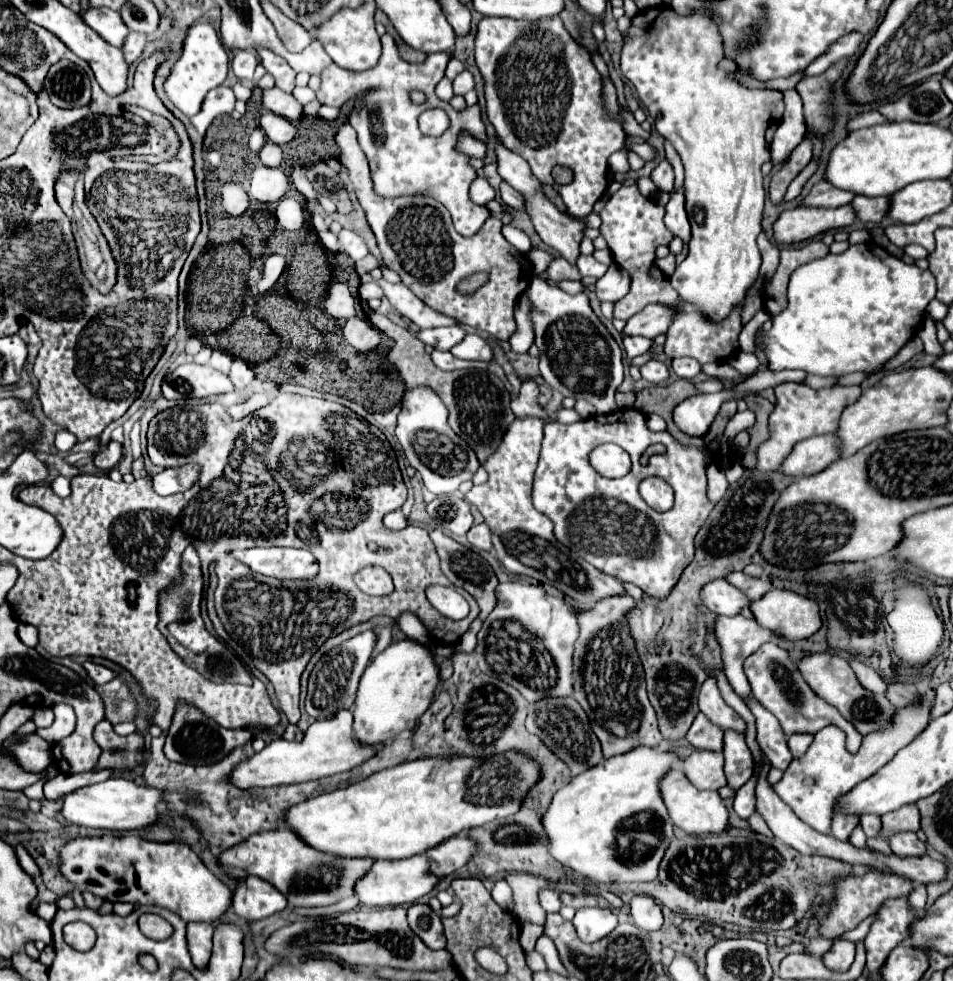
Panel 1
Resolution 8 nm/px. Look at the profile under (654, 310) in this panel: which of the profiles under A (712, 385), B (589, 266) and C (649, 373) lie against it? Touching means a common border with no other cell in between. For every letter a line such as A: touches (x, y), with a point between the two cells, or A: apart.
A: apart
B: apart
C: apart

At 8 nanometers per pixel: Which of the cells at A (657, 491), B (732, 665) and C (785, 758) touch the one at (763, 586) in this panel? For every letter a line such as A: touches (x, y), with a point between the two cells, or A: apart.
A: apart
B: apart
C: apart

